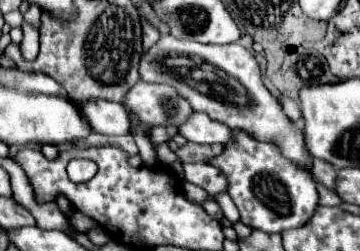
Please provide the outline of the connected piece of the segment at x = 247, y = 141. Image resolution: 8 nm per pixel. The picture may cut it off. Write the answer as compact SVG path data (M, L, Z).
M235 131L233 135L235 141L229 143L211 165L227 175L229 197L241 213L241 221L251 229L267 233L283 233L305 225L319 205L319 193L311 173L285 159L271 143L261 143L245 131Z

